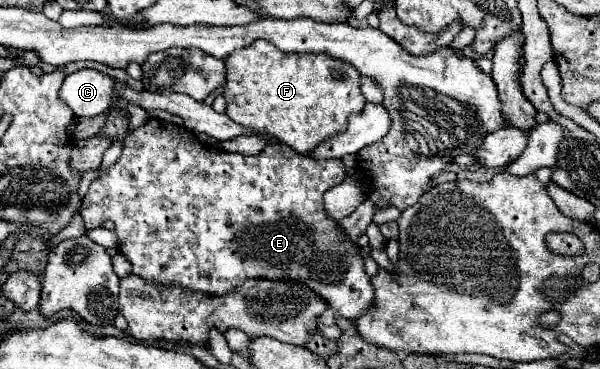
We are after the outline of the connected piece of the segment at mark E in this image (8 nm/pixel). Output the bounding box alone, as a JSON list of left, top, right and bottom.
[80,119,374,319]

